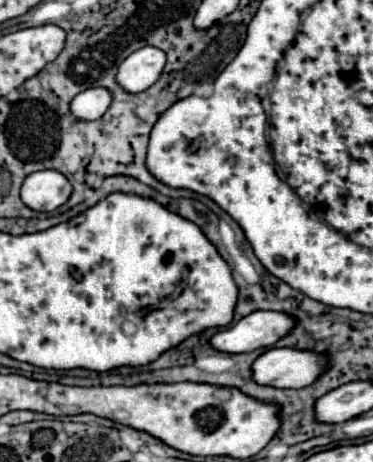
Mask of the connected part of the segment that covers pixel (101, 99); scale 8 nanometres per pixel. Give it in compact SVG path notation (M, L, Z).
M90 88L90 90L84 90L80 92L72 104L70 104L70 110L76 118L80 120L96 120L100 118L108 106L112 102L112 94L110 90L102 90L102 88Z

